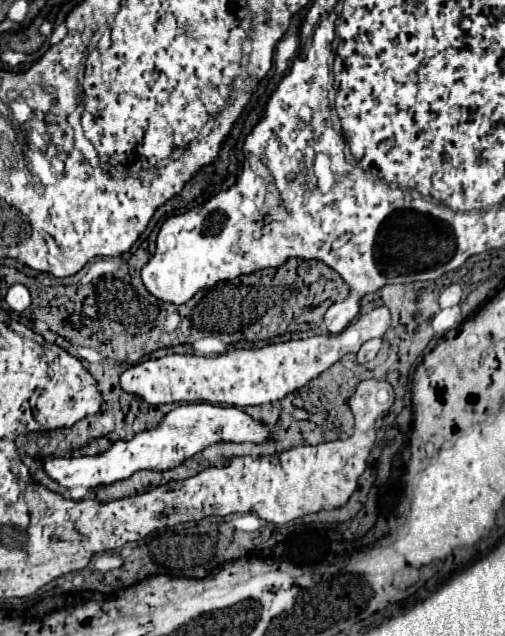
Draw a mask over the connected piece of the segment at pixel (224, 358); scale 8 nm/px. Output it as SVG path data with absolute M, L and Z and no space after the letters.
M386 306L374 308L340 334L318 335L306 340L274 342L262 348L232 350L216 357L182 356L168 354L130 366L120 374L124 392L140 396L148 404L174 404L174 402L218 402L228 406L256 406L282 400L286 394L304 387L312 378L328 370L348 352L358 352L370 338L380 338L390 326L390 310Z

